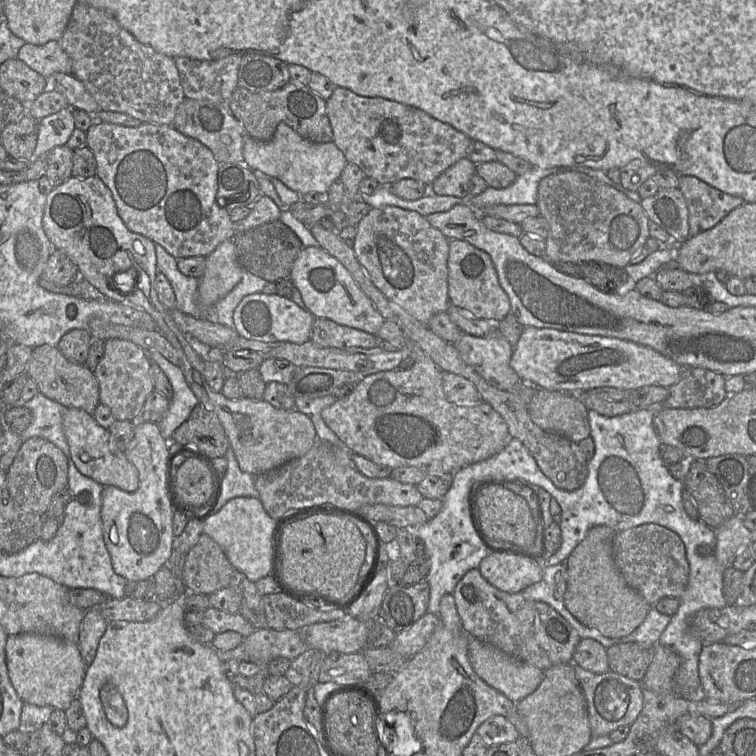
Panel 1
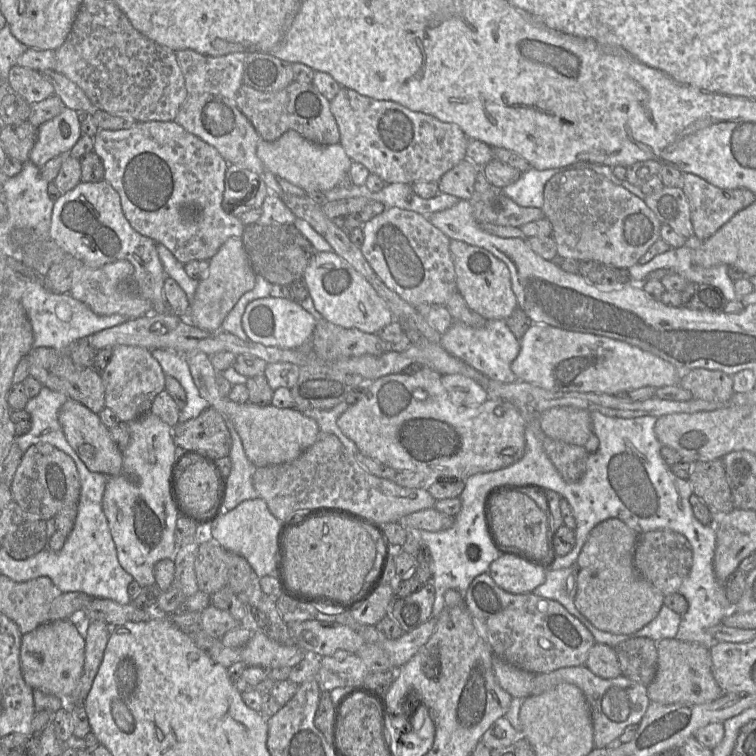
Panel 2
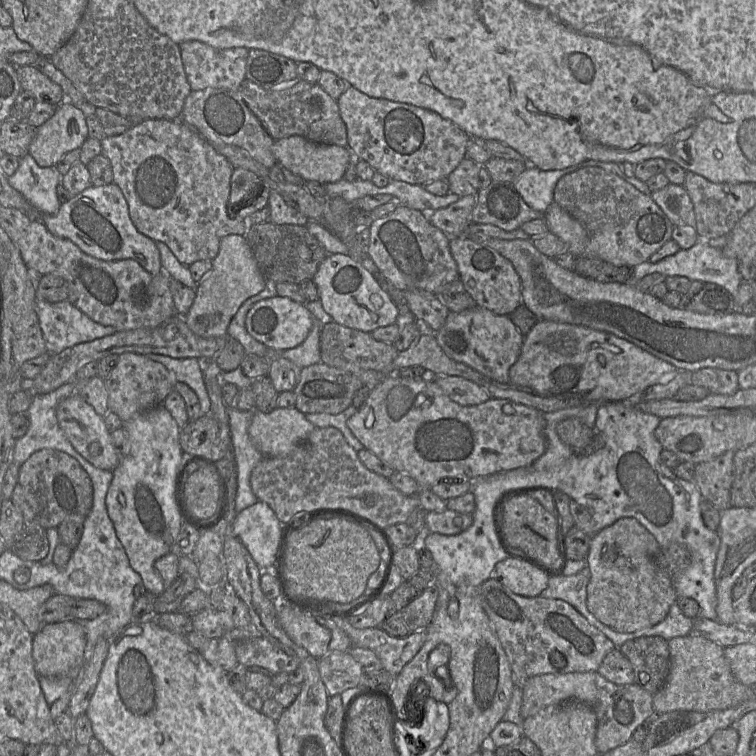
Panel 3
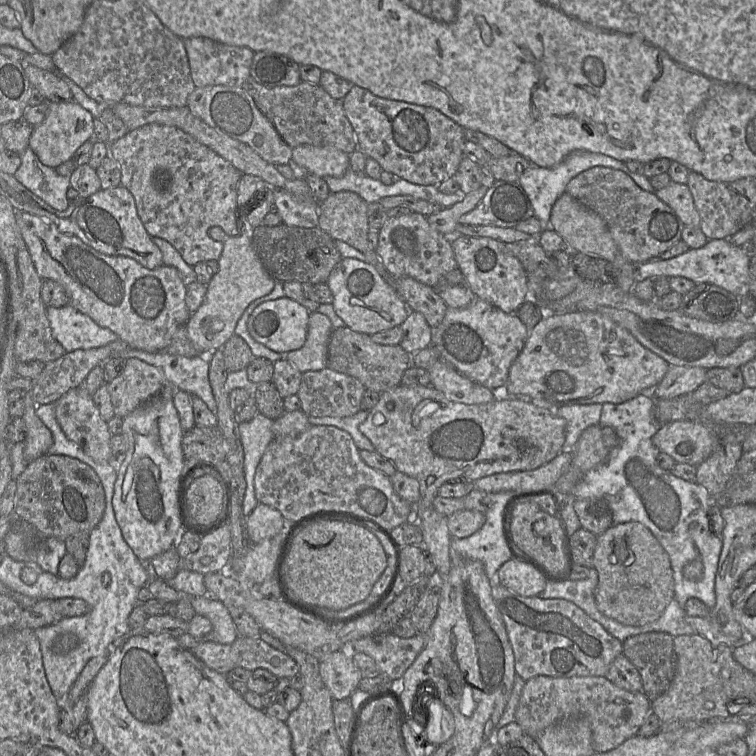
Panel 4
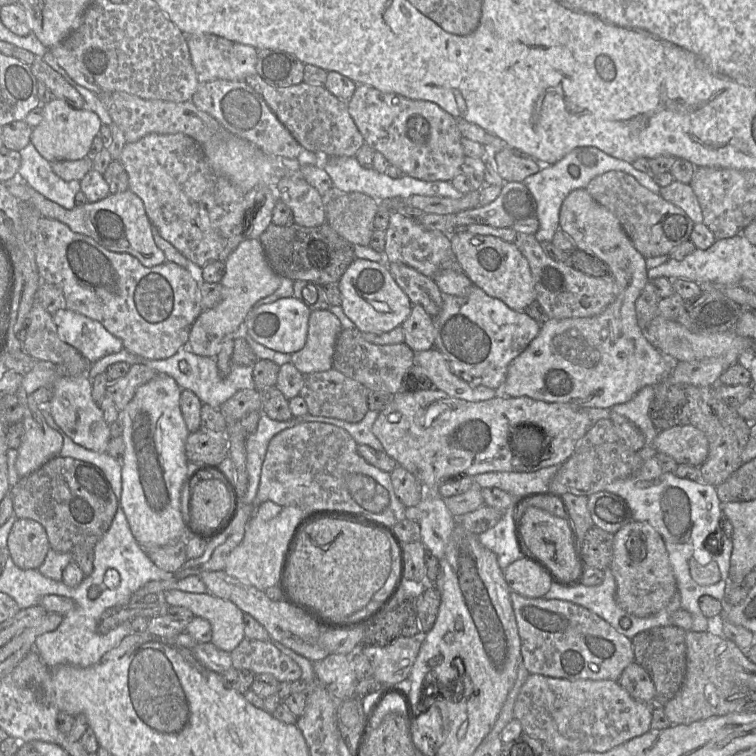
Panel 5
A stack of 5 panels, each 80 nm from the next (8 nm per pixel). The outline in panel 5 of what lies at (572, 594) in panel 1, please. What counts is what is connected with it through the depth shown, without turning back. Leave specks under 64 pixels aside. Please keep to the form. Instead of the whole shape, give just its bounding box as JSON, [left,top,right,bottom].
[608,522,676,618]

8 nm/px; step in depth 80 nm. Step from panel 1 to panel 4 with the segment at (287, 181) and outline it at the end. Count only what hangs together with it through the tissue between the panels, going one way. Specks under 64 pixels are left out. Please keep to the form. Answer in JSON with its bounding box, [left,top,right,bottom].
[291,146,349,178]

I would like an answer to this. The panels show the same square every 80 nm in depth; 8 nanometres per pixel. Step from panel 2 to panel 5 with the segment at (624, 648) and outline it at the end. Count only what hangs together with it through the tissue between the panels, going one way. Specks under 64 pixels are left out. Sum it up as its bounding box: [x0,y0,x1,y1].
[631,626,686,706]

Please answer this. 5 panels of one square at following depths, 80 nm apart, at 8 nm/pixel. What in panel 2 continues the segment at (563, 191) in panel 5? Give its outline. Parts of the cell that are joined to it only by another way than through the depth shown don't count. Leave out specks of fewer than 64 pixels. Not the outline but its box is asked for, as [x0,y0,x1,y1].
[502,165,576,207]

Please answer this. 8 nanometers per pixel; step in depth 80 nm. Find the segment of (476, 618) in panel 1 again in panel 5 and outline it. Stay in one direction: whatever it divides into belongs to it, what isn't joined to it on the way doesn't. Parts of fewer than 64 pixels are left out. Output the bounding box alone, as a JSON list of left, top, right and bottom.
[510,592,635,681]

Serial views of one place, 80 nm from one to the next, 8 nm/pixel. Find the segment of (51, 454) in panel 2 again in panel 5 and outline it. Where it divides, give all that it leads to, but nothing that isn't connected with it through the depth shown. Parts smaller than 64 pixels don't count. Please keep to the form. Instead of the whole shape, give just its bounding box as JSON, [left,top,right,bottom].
[10,457,120,554]

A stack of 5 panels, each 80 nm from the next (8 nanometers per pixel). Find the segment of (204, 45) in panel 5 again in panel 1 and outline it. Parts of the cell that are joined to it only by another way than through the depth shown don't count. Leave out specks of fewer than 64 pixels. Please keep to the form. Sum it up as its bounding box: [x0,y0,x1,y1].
[174,54,242,103]

